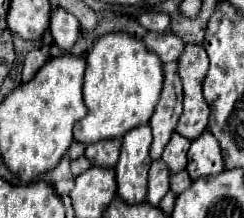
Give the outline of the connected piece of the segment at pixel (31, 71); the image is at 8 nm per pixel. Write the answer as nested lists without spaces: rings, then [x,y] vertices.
[[[41,49],[29,51],[25,57],[25,63],[23,63],[23,83],[31,81],[31,77],[45,65],[47,59],[49,59],[49,55],[45,55]]]

